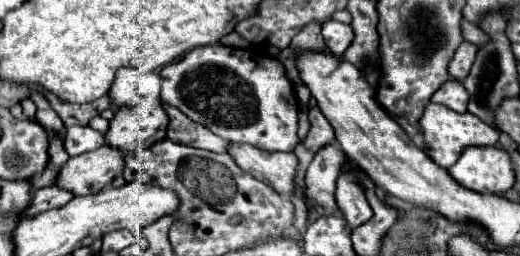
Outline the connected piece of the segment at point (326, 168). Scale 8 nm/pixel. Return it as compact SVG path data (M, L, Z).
M330 143L316 151L308 171L306 171L306 195L314 203L316 215L308 217L308 223L312 223L320 215L334 215L336 201L336 179L342 173L342 165L346 161L346 155L340 151L338 145Z

